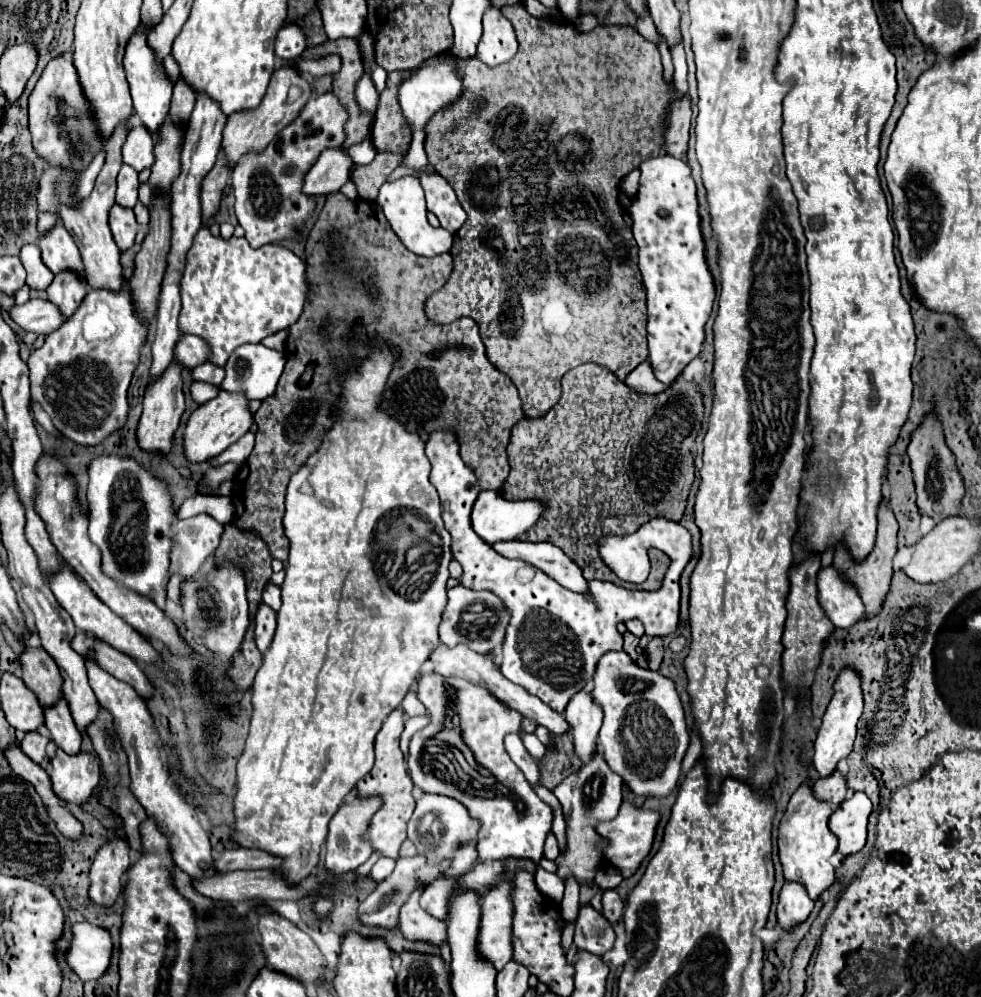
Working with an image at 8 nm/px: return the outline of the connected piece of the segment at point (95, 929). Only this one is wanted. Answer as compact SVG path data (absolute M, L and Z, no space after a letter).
M88 922L72 924L72 940L64 958L80 980L98 980L110 964L110 954L112 940L104 928Z

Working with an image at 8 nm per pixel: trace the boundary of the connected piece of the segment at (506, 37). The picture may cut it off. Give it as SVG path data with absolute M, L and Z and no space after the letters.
M492 7L483 16L482 38L478 42L476 58L488 66L510 62L518 52L518 40L512 24L499 8Z

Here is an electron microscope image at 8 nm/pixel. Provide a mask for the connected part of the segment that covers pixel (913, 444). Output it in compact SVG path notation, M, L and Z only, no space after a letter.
M934 410L912 432L910 444L908 444L908 456L912 460L912 472L914 472L914 482L916 482L920 514L928 514L936 522L944 520L946 516L958 514L956 512L956 504L964 496L964 484L962 484L962 478L960 478L960 474L956 470L954 454L952 454L952 450L946 444L942 420L936 416Z

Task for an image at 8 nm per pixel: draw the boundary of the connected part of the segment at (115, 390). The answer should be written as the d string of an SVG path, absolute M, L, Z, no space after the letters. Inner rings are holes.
M124 276L124 284L120 290L96 290L92 288L86 298L82 300L80 308L52 334L46 336L46 342L42 348L32 350L28 368L30 368L30 400L40 404L44 412L52 418L54 426L72 442L82 446L96 446L116 430L120 430L126 424L128 418L128 386L132 380L132 374L140 360L140 348L146 342L146 336L150 332L150 322L138 316L136 302L132 298L130 288L130 276ZM86 314L96 314L100 320L108 320L108 334L106 338L88 340L84 336L84 318Z

